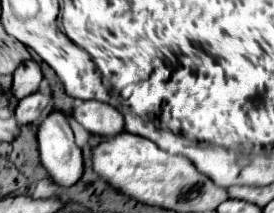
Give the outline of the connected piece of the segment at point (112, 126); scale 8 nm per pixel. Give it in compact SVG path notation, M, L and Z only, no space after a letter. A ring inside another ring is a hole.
M74 101L74 113L72 117L86 127L88 131L96 133L96 135L104 135L104 137L114 137L118 133L124 131L124 117L122 113L108 105L108 103L100 103L100 101Z

